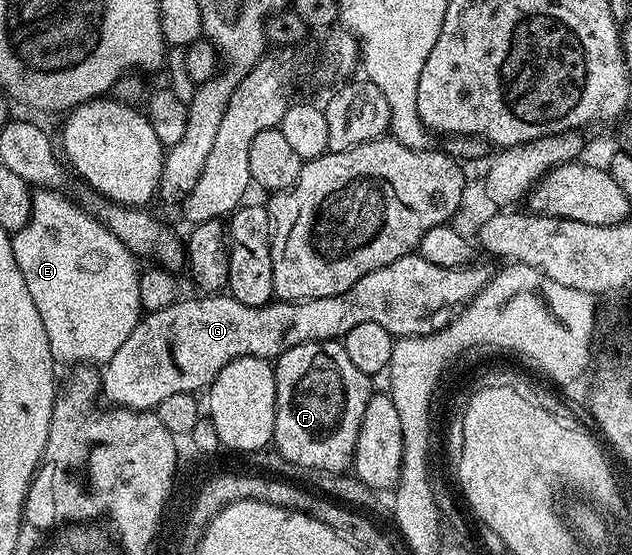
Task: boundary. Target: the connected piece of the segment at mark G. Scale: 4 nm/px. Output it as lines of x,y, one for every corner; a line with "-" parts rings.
417,253
397,257
397,261
389,261
389,265
381,265
381,269
373,269
373,273
365,273
357,285
345,289
345,293
333,297
317,297
298,301
272,301
263,307
246,307
241,305
230,293
207,293
203,299
180,298
165,309
148,311
140,318
138,325
129,333
125,345
109,357
109,361
101,367
101,395
108,404
117,407
129,407
133,411
149,411
158,408
165,397
173,393
202,392
210,388
211,382
229,365
229,361
237,361
241,357
257,357
274,361
289,349
306,343
324,343
327,339
342,340
349,329
366,323
381,325
393,337
408,339
414,335
423,335
423,317
433,309
447,305
458,305
460,309
467,306
485,285
491,282
492,268
485,264
472,262
466,267
442,267
433,265
433,261
425,261

